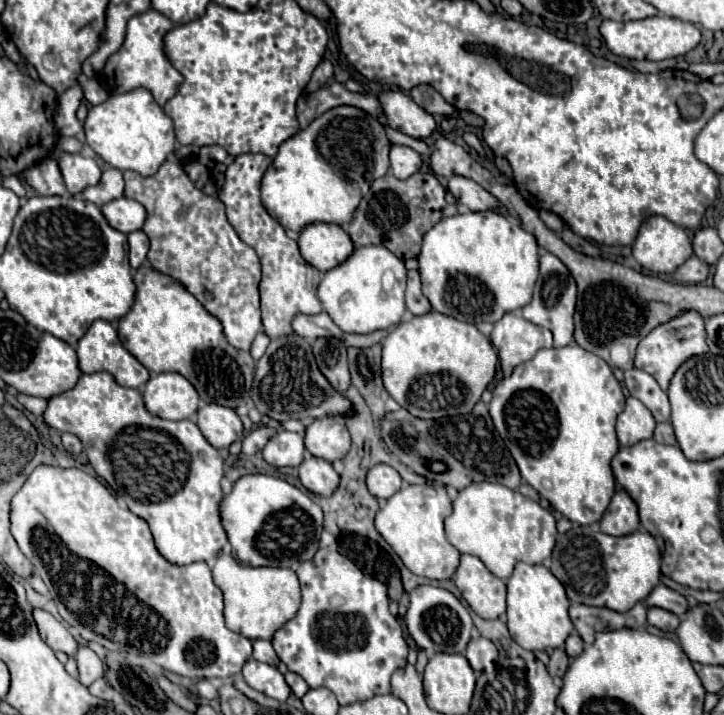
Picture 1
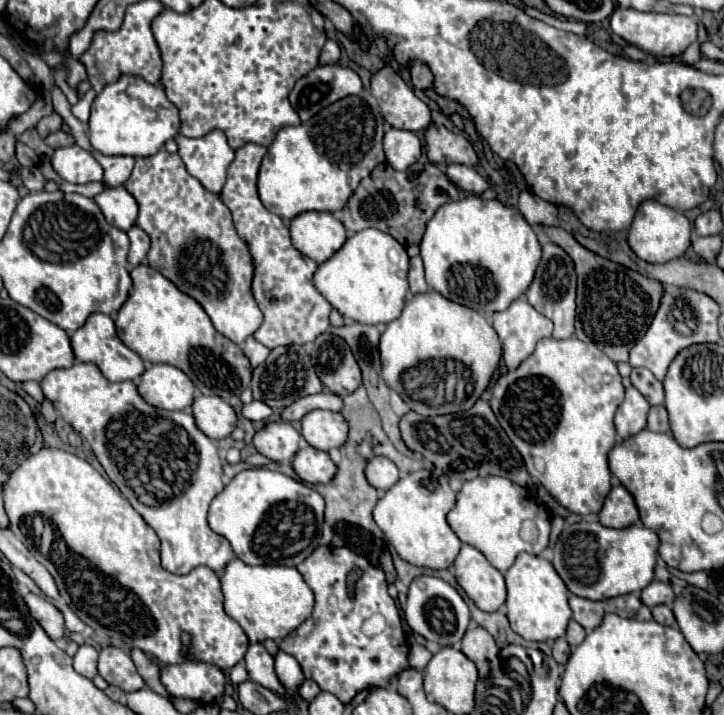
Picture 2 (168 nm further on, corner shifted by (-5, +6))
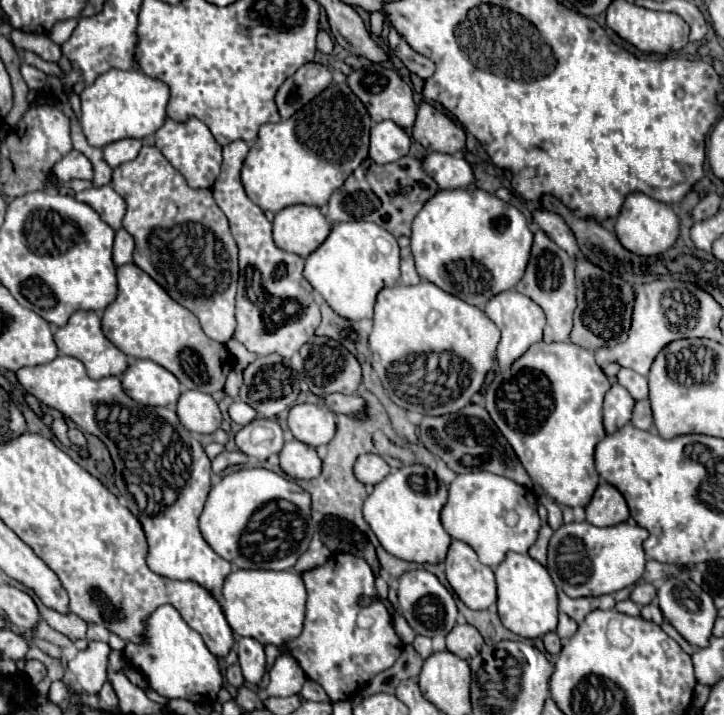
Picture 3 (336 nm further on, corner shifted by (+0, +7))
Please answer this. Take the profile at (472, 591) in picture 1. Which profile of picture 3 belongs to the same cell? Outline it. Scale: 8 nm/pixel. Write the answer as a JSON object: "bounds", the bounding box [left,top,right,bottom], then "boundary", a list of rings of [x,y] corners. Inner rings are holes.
{"bounds":[446,540,496,610],"boundary":[[[460,540],[450,544],[446,578],[458,598],[472,610],[486,610],[496,602],[494,572],[478,560],[478,554]]]}

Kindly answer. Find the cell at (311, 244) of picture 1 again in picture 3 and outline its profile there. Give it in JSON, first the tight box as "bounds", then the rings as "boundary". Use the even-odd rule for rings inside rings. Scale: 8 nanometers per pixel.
{"bounds":[272,206,332,258],"boundary":[[[288,206],[272,222],[274,242],[278,248],[308,258],[330,234],[332,224],[316,206]]]}

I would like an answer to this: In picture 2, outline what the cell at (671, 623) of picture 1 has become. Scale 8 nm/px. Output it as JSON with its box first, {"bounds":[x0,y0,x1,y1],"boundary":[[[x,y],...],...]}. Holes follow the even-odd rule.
{"bounds":[651,605,675,625],"boundary":[[[657,605],[651,609],[651,613],[653,613],[653,619],[661,625],[673,625],[675,623],[675,615],[667,605]]]}

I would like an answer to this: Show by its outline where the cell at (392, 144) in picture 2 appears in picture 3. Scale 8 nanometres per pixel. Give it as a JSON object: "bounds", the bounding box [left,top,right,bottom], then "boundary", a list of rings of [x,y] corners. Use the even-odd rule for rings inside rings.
{"bounds":[370,120,410,164],"boundary":[[[386,120],[372,126],[370,158],[378,164],[390,164],[406,156],[410,150],[410,136],[394,122]]]}

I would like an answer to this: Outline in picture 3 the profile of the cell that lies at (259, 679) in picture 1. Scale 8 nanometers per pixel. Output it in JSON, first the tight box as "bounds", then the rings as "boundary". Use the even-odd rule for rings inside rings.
{"bounds":[238,638,266,684],"boundary":[[[254,638],[238,640],[238,662],[244,674],[244,680],[250,684],[258,684],[266,672],[266,656],[264,646]]]}

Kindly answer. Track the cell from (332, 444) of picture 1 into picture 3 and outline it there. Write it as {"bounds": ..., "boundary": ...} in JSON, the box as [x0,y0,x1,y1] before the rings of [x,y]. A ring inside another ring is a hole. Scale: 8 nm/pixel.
{"bounds":[288,404,336,446],"boundary":[[[296,404],[288,414],[288,428],[294,438],[308,446],[328,444],[336,434],[336,414],[324,404]]]}

